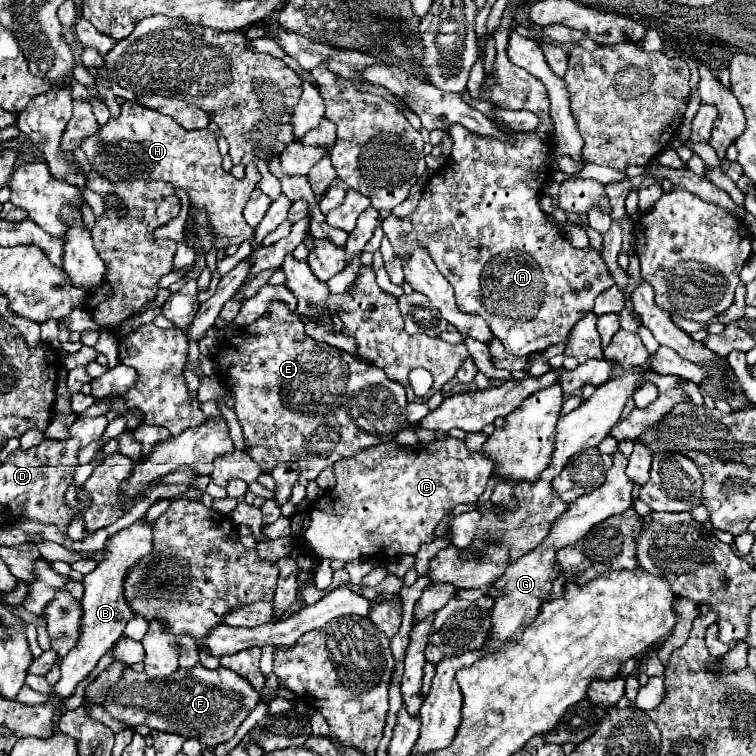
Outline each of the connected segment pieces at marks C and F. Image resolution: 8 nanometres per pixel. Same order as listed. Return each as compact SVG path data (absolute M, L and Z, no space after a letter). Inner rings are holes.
M435 440L427 448L405 448L397 442L363 448L355 456L335 462L337 484L309 506L309 528L295 538L295 544L311 556L351 562L375 556L375 552L395 552L395 556L415 556L419 546L435 540L435 528L457 504L475 504L493 472L493 461L480 452L471 452L463 440Z
M197 664L189 670L177 668L169 678L149 678L145 672L125 668L121 680L109 688L103 708L107 712L119 712L117 720L127 726L147 724L151 730L173 732L201 740L203 746L215 746L233 738L259 698L261 694L257 694L247 680L227 668L207 670Z

